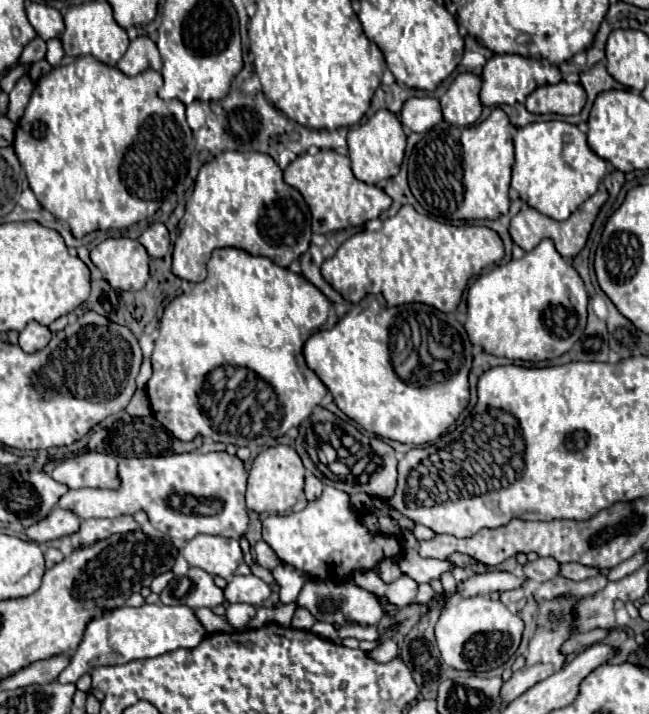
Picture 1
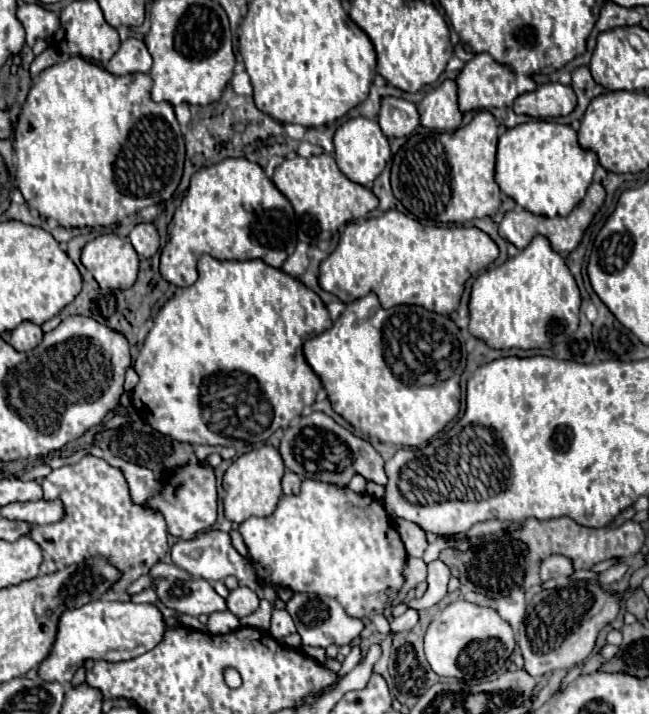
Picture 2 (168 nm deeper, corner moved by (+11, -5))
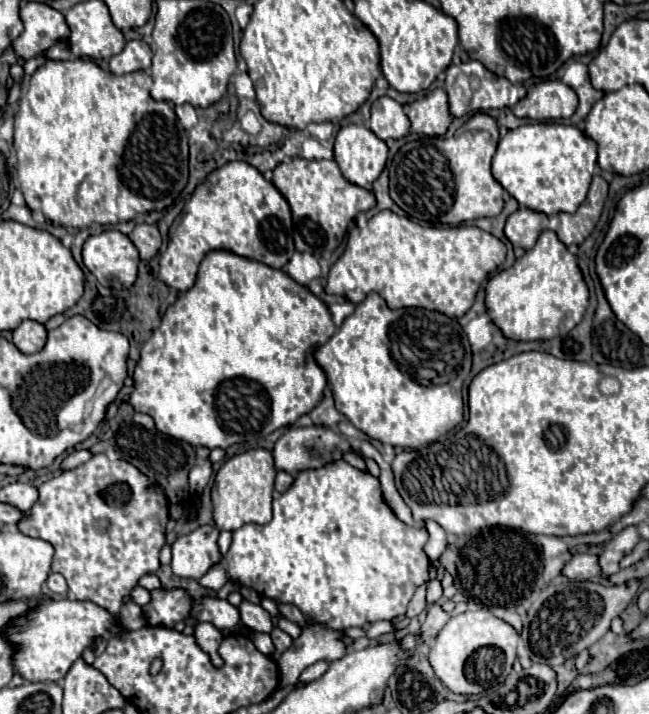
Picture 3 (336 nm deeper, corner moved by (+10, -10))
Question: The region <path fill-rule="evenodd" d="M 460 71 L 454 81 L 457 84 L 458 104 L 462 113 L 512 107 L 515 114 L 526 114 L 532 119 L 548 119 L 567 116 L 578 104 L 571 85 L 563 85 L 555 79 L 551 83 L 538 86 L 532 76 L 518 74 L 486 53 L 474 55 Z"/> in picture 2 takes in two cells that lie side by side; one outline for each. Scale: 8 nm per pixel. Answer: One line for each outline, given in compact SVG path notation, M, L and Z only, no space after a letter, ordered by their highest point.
M486 53L474 55L473 59L465 63L465 67L460 71L454 81L457 84L458 104L462 113L513 107L514 101L520 94L536 90L539 87L531 78L532 76L518 74Z
M555 79L551 83L539 86L536 90L520 94L514 101L512 110L514 110L515 114L526 114L532 119L548 119L567 116L573 112L576 104L578 104L578 99L571 85L563 85Z

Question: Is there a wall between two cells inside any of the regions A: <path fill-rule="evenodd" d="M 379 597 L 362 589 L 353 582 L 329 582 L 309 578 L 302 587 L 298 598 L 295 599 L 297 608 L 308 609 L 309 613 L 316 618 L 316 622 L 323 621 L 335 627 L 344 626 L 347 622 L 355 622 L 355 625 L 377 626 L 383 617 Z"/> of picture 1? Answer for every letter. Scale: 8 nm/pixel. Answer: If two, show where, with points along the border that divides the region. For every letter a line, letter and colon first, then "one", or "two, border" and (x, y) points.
A: one

